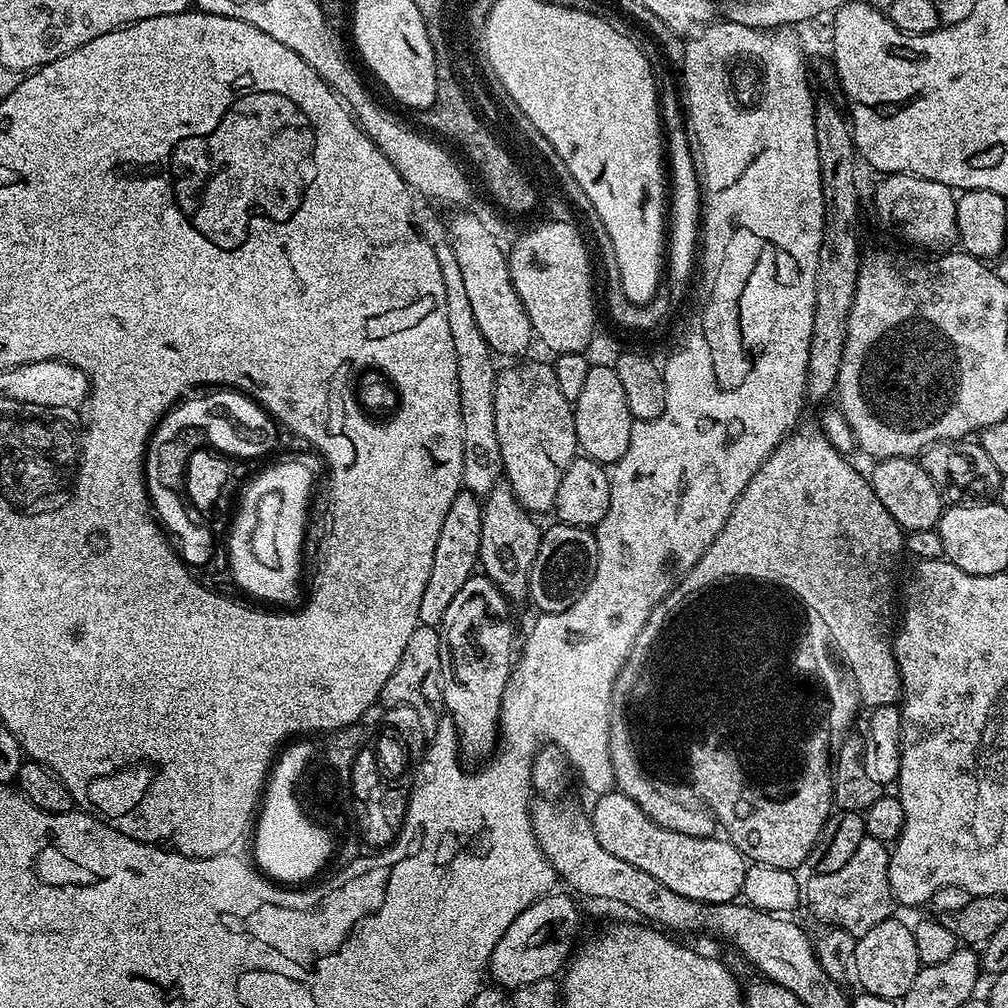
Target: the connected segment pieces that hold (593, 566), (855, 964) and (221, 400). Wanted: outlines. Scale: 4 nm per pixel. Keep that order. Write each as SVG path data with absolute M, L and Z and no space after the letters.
M552 522L548 529L543 529L537 557L534 558L528 573L527 599L540 614L566 610L574 606L586 586L590 586L594 570L598 570L598 542L595 531L592 528Z
M889 918L878 922L866 934L856 941L851 967L856 970L856 980L863 991L878 994L878 998L890 998L899 1001L910 990L910 982L914 982L922 967L918 958L918 949L914 947L914 934L909 925L904 925L897 918Z
M212 390L209 392L212 392L209 396L193 395L188 398L193 398L193 400L185 399L183 402L177 403L161 419L148 441L144 458L148 495L155 515L158 517L159 523L173 537L176 535L180 539L178 555L189 566L195 565L194 563L206 563L216 548L216 540L206 525L195 524L192 521L191 514L193 515L193 513L189 511L182 499L186 452L185 449L182 450L176 445L180 440L180 435L193 428L194 431L201 432L212 443L209 445L215 451L225 457L233 458L232 456L266 455L276 444L276 428L278 429L277 421L273 420L252 397L235 390Z

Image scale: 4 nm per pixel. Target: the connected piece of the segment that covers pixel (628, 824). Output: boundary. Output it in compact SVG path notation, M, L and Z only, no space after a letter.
M618 790L599 793L590 815L590 826L602 850L630 862L638 870L646 870L650 878L658 878L662 886L686 898L707 904L727 904L735 901L744 890L744 855L727 839L691 836L658 826L630 798Z

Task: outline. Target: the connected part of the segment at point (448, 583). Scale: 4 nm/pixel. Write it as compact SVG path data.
M461 490L450 502L450 511L442 521L442 530L438 533L438 546L434 546L434 563L430 566L430 582L426 582L426 590L422 590L422 606L418 606L421 624L439 625L443 621L450 602L454 602L454 594L466 586L478 568L479 542L482 540L482 520L484 506L479 495Z

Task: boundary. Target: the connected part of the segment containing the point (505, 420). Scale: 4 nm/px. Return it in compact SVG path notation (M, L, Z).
M532 360L497 375L493 404L494 430L501 448L506 483L525 511L551 513L556 506L562 474L566 474L570 462L578 455L573 401L558 390L558 378L554 378L552 364Z

